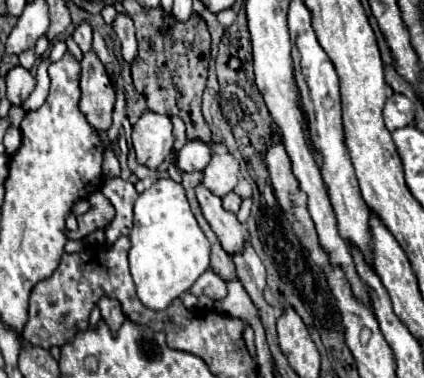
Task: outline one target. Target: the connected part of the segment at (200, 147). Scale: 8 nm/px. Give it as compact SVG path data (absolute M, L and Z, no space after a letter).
M187 142L181 152L179 152L179 168L181 172L195 172L195 170L203 170L209 164L211 158L211 148L205 142Z

